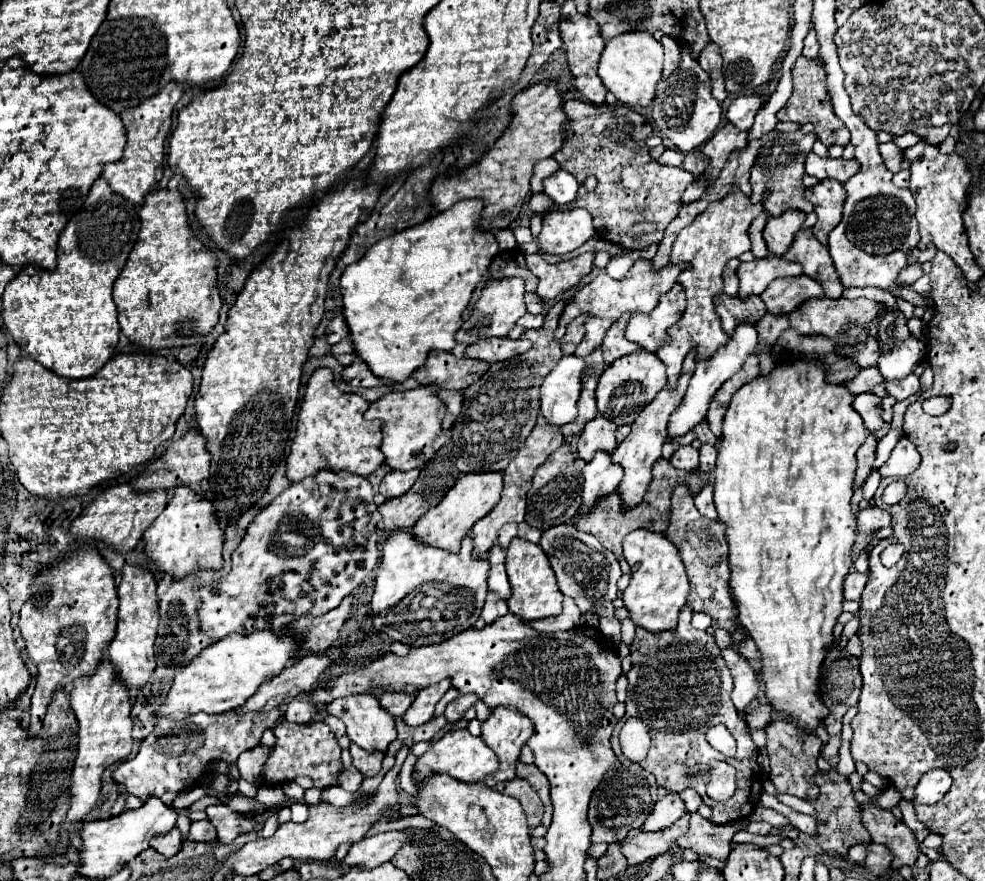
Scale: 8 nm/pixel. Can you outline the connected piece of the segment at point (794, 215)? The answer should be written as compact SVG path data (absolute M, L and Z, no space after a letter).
M785 210L783 214L771 216L767 220L767 226L763 230L763 238L769 246L769 250L777 256L781 256L787 246L791 246L791 238L795 238L795 230L799 230L805 222L805 214L801 210Z

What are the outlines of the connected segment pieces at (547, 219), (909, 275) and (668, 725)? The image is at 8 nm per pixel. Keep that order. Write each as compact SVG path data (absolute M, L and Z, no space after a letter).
M551 210L543 216L543 230L539 240L521 246L521 250L525 254L533 254L541 248L549 254L567 254L577 250L593 236L595 226L587 210Z
M909 264L909 266L903 268L903 272L899 272L897 282L899 282L899 284L907 284L907 286L911 286L921 274L923 274L921 264Z
M683 606L679 612L678 626L675 630L665 630L665 632L649 632L645 628L637 628L637 638L633 640L631 644L631 660L633 660L633 668L627 672L627 680L629 680L629 686L627 686L627 712L625 716L635 716L635 718L641 718L647 728L649 728L649 734L651 734L651 748L649 748L649 754L641 764L641 768L645 768L647 772L651 772L655 778L657 778L657 784L663 786L665 790L669 792L681 792L683 788L689 786L689 782L683 778L685 772L689 770L697 770L697 768L707 768L709 766L709 760L715 758L713 750L707 748L707 740L705 740L705 734L709 728L717 726L717 724L725 724L729 726L731 734L735 736L737 740L737 750L739 754L735 754L735 758L729 758L729 764L735 766L737 770L737 790L735 794L727 800L727 802L707 802L711 808L713 808L713 816L711 816L711 822L733 822L733 820L739 820L739 818L747 818L753 808L757 806L759 802L759 796L761 796L761 768L757 764L757 746L755 742L751 740L749 732L747 732L747 726L743 722L743 718L739 716L739 712L735 710L733 702L731 702L731 690L733 690L733 680L731 680L731 674L725 666L725 660L721 656L721 648L717 646L715 638L703 630L695 630L691 626L691 616L693 616L693 610L689 606Z

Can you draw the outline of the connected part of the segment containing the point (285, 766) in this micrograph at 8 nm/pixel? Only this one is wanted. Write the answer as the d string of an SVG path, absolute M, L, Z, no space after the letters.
M281 720L279 726L273 728L277 736L277 744L271 752L271 758L263 766L263 784L275 786L289 780L295 780L297 776L309 776L313 780L313 786L337 786L339 774L343 770L341 762L341 748L331 732L331 728L325 722L309 722L309 724L297 724L289 720Z

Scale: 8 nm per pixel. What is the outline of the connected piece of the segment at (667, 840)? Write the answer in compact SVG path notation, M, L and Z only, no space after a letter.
M689 812L681 816L671 828L657 830L657 832L641 832L639 836L625 840L621 850L627 856L629 864L639 864L651 856L659 856L671 850L677 838L687 832L687 826L689 826Z

